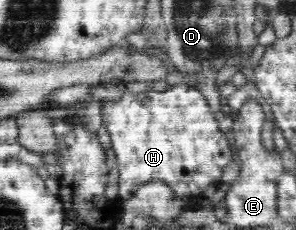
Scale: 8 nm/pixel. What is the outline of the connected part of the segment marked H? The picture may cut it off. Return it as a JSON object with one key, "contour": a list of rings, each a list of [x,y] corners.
{"contour":[[[181,83],[179,85],[175,85],[175,87],[171,87],[165,91],[156,92],[156,91],[148,91],[141,93],[132,93],[128,90],[122,95],[119,101],[106,101],[104,100],[104,104],[102,105],[102,116],[103,116],[103,125],[106,127],[109,132],[109,136],[111,136],[111,144],[113,150],[115,150],[115,156],[118,161],[119,167],[119,193],[118,195],[124,200],[129,199],[136,191],[140,185],[146,184],[148,181],[153,180],[161,180],[163,182],[167,182],[171,188],[173,188],[173,192],[175,192],[175,196],[177,198],[183,198],[184,200],[193,201],[196,196],[201,195],[204,189],[207,189],[210,185],[221,182],[221,173],[223,173],[223,167],[225,167],[234,156],[234,149],[232,146],[232,139],[229,135],[225,135],[223,131],[219,128],[217,124],[217,119],[215,118],[215,114],[211,111],[211,107],[207,104],[207,100],[205,96],[197,90],[195,87],[191,87],[191,85],[187,83]]]}

